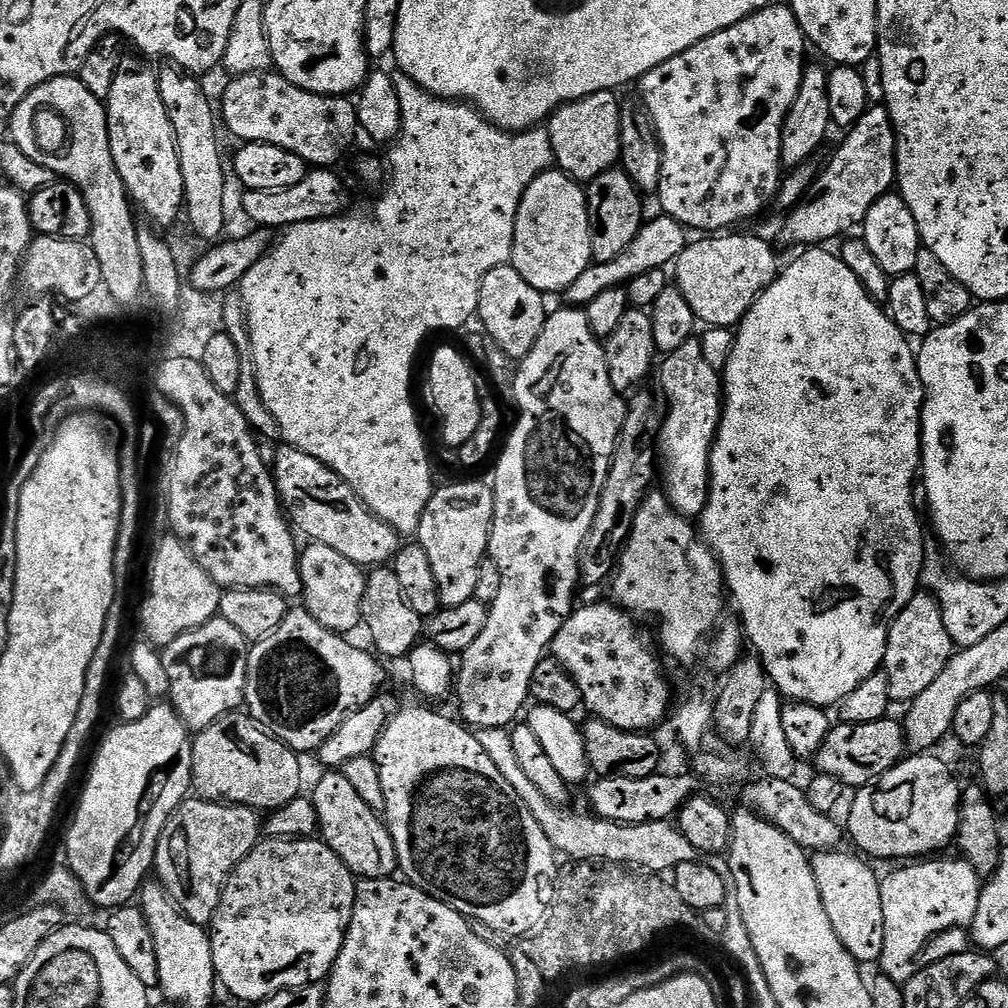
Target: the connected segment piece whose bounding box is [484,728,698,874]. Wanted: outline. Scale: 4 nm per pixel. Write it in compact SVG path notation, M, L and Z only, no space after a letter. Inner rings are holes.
M493 728L487 731L485 737L485 748L491 756L495 766L501 771L502 778L510 783L514 792L531 814L534 820L550 839L552 848L557 853L570 856L574 862L593 863L618 863L630 864L633 867L645 868L649 872L664 874L676 869L682 862L697 859L698 853L690 842L671 821L660 821L658 823L642 823L634 825L622 825L603 820L597 816L570 816L568 811L549 802L548 798L535 789L530 778L519 767L515 758L513 740L507 729Z

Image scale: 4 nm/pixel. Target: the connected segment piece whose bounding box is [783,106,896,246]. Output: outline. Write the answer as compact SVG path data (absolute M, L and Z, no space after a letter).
M869 107L853 128L847 129L840 149L832 156L832 161L817 175L807 196L783 217L784 240L788 244L804 244L800 246L824 246L827 240L839 241L851 228L859 229L863 225L866 214L870 214L870 206L878 202L878 198L889 195L896 182L896 128L887 107Z

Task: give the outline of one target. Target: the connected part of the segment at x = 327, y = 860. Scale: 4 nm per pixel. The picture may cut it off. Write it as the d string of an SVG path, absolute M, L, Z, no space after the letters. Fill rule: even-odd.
M309 838L306 840L273 840L265 839L257 844L250 855L243 860L228 879L228 885L224 888L224 893L220 899L220 905L216 911L216 917L212 919L210 925L210 935L212 938L212 957L214 958L214 970L221 989L224 988L232 996L237 996L240 1000L252 1006L259 1005L260 1001L270 998L270 994L278 994L280 990L290 990L298 986L307 984L318 984L327 981L328 975L332 973L334 962L342 950L342 944L348 933L350 918L354 914L354 902L356 901L356 880L354 873L330 850L328 845L320 838Z

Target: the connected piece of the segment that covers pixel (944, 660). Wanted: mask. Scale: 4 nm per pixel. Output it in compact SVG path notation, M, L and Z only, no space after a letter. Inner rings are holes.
M918 594L898 614L886 642L882 671L886 674L892 700L914 701L946 669L954 653L946 622L942 620L938 602L930 594Z

